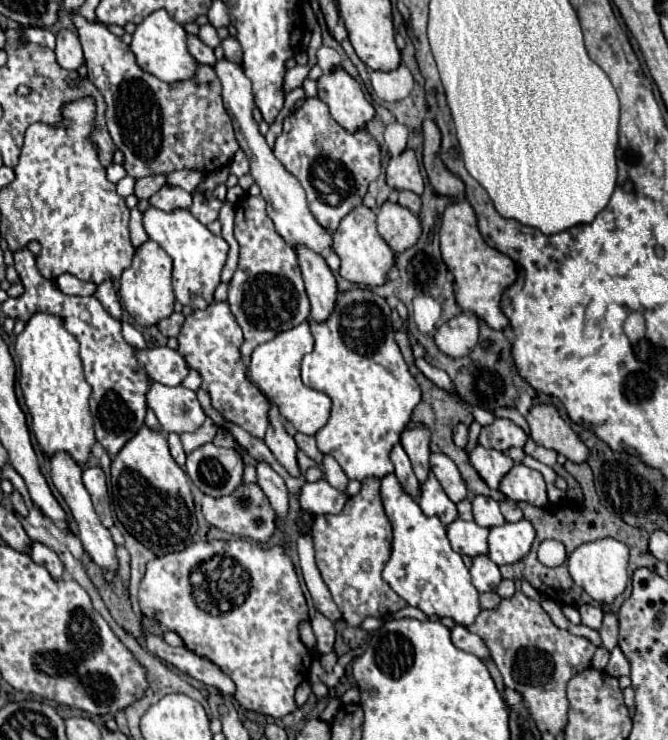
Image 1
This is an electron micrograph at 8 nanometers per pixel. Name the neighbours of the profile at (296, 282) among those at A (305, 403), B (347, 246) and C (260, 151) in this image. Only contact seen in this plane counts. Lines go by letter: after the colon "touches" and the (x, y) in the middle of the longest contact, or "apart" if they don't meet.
A: touches (274, 336)
B: apart
C: touches (274, 226)

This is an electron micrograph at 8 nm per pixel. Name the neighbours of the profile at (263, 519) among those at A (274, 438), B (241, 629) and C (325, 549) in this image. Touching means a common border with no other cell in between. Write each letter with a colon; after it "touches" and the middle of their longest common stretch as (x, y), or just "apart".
A: apart
B: touches (246, 538)
C: apart

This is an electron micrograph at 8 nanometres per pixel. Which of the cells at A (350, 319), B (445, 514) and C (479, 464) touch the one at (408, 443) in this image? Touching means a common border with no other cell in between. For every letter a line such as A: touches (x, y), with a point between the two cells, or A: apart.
A: touches (400, 434)
B: touches (425, 481)
C: apart

